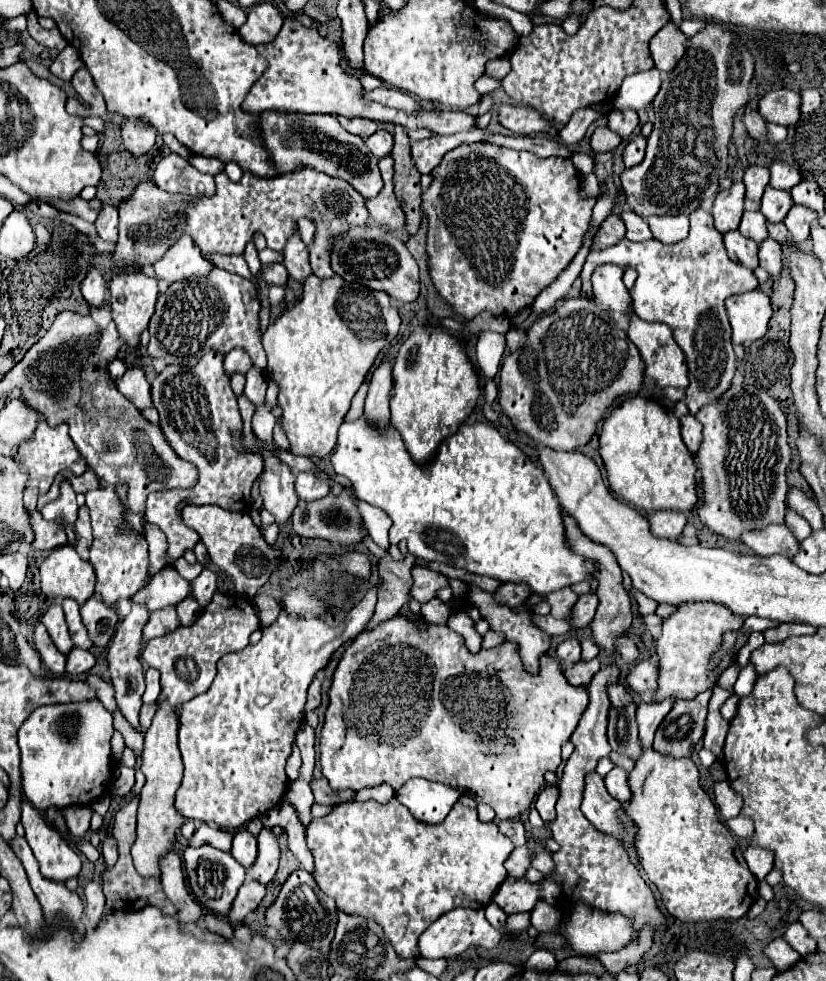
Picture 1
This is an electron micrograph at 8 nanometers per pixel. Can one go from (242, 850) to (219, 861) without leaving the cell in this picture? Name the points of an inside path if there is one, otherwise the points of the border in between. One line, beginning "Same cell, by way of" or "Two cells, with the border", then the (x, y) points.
Two cells, with the border (230, 852), (233, 855), (233, 858), (235, 858), (237, 862), (240, 862), (241, 866), (244, 866), (246, 868), (247, 872)

